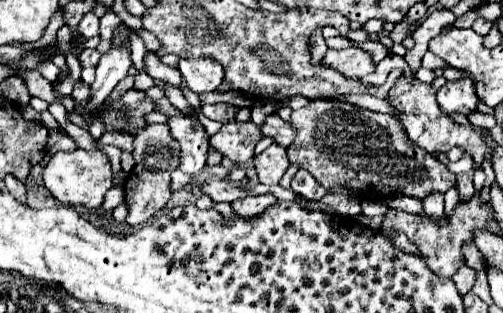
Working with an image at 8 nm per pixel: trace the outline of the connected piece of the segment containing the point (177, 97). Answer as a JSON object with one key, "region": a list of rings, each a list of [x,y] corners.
{"region":[[[168,85],[168,89],[166,89],[166,91],[168,91],[168,97],[170,97],[170,103],[172,103],[176,109],[184,111],[186,107],[190,107],[190,105],[188,105],[188,101],[184,99],[184,95],[182,95],[176,87],[170,87],[170,85]]]}

